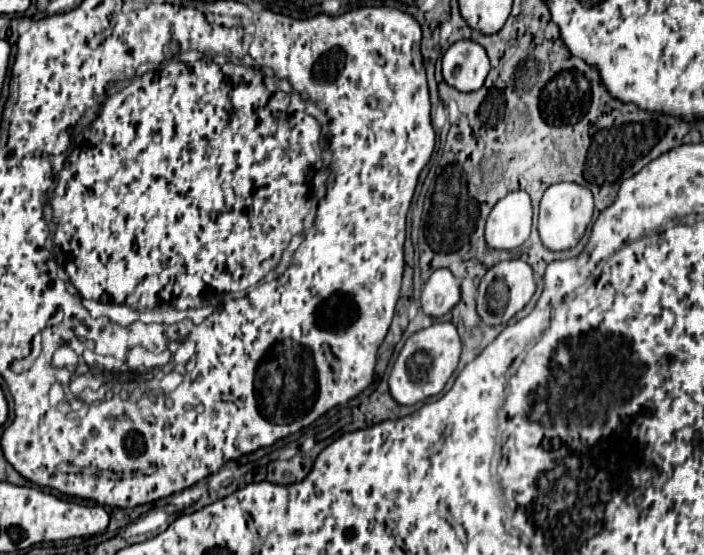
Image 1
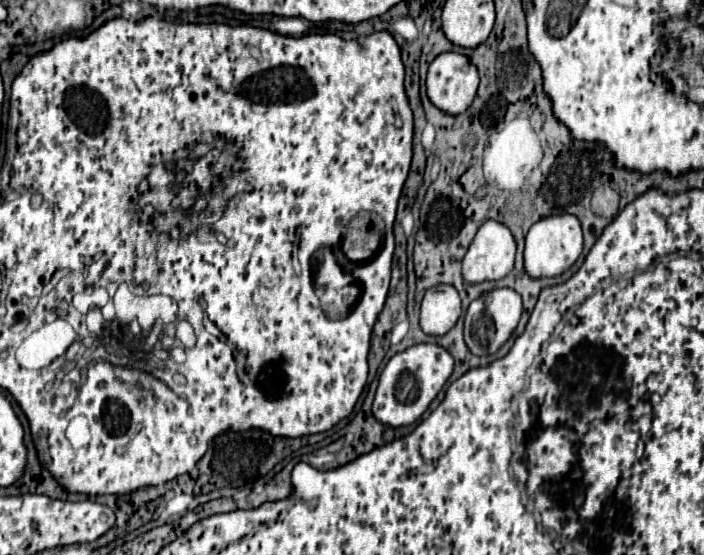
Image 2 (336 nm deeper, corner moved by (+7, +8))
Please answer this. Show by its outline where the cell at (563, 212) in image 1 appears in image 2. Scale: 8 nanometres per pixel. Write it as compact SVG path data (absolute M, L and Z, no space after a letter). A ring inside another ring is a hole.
M558 214L536 222L526 234L524 268L530 278L554 278L564 274L582 254L582 228L576 216Z

